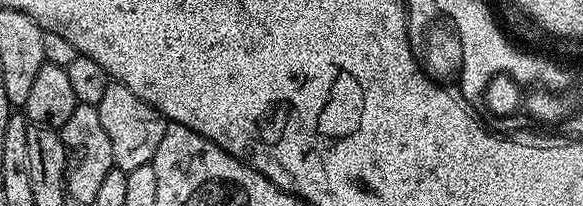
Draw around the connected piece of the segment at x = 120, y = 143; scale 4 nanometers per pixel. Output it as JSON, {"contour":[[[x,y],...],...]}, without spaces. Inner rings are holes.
{"contour":[[[109,82],[106,86],[106,94],[102,94],[102,102],[96,105],[96,109],[102,118],[102,127],[106,129],[106,134],[110,134],[113,165],[120,171],[129,173],[138,170],[138,166],[151,164],[154,150],[158,150],[158,142],[162,142],[162,134],[166,127],[166,121],[159,110],[138,98],[138,94],[134,94],[134,90],[130,90],[125,84],[115,82]]]}

